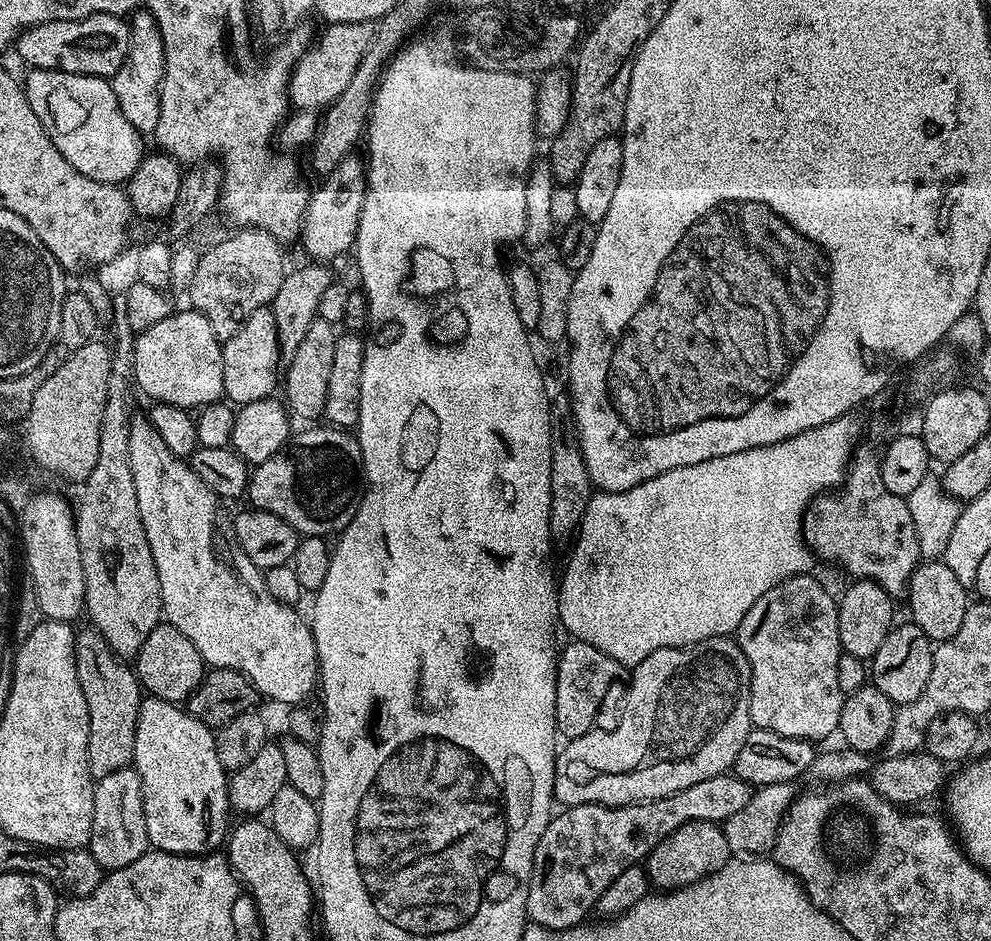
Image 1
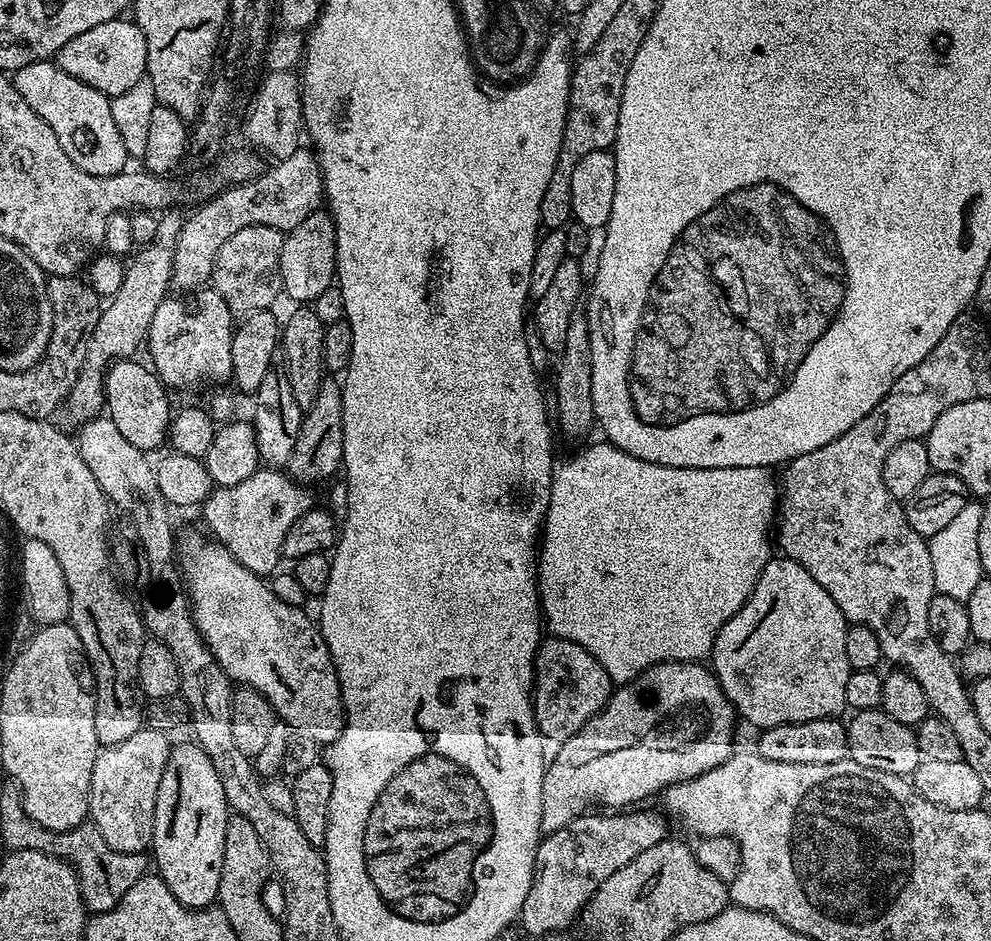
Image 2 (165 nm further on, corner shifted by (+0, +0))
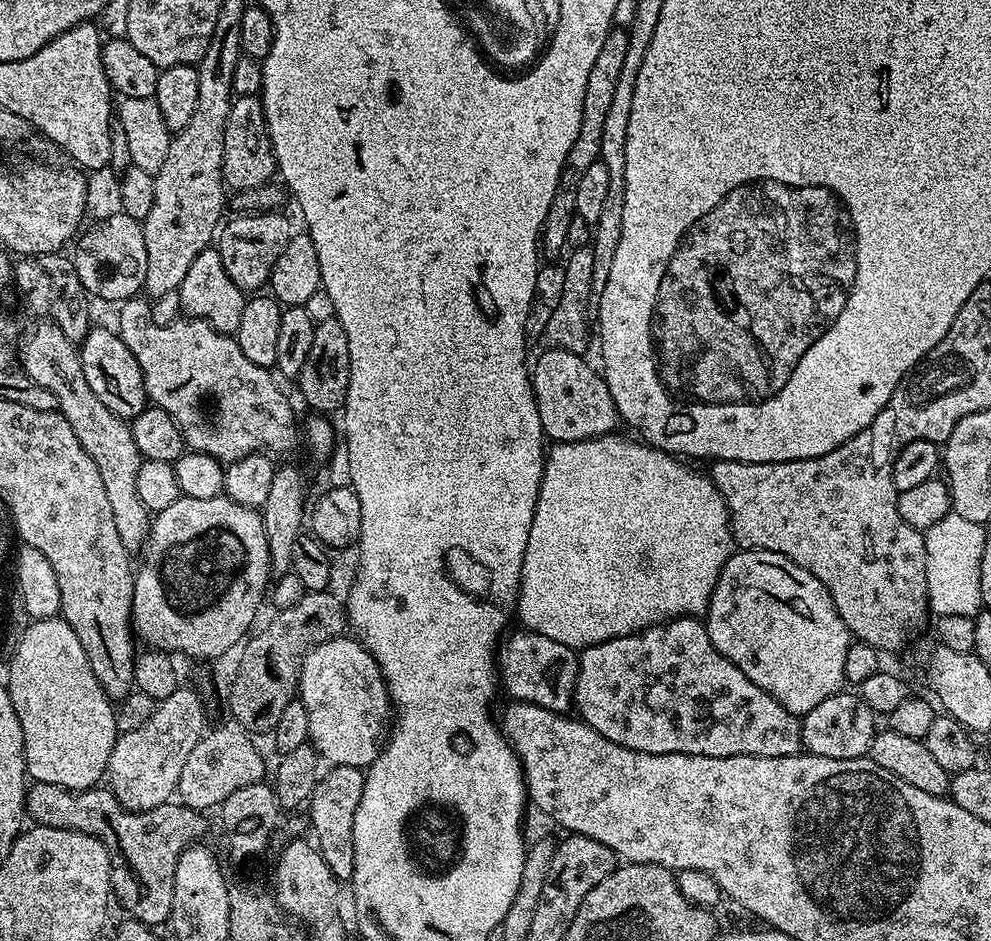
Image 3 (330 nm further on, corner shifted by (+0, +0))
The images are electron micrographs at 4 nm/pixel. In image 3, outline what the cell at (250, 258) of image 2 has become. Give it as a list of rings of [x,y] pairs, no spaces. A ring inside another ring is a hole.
[[[273,210],[237,215],[237,220],[230,221],[228,225],[225,223],[219,233],[218,247],[222,266],[226,274],[230,274],[232,281],[246,294],[263,289],[260,287],[263,284],[265,287],[271,281],[274,262],[278,262],[278,254],[286,250],[286,242],[290,242],[294,235],[294,227],[292,228],[291,222],[282,212]]]

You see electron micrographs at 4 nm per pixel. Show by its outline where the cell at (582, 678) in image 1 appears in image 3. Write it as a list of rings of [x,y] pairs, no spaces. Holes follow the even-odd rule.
[[[513,631],[498,648],[498,676],[503,691],[505,688],[512,695],[511,699],[521,704],[567,713],[576,699],[576,679],[580,665],[577,649],[554,642],[554,638],[546,638],[537,632],[519,631]]]

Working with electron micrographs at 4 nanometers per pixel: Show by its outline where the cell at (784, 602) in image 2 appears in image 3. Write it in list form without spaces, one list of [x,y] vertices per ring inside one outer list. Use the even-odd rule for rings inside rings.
[[[733,551],[726,566],[722,566],[716,589],[708,599],[706,627],[713,646],[793,717],[803,717],[804,713],[814,710],[818,702],[826,702],[826,698],[845,687],[846,650],[850,643],[846,622],[842,622],[826,586],[782,554]]]

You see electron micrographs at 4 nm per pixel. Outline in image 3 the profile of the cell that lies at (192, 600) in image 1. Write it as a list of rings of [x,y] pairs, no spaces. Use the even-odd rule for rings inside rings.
[[[348,634],[335,636],[332,640],[311,648],[304,655],[298,665],[298,698],[302,706],[306,706],[306,715],[310,717],[308,739],[321,757],[332,766],[341,764],[364,770],[380,754],[382,737],[386,732],[384,719],[390,716],[390,697],[388,685],[384,683],[384,675],[380,673],[380,667],[377,666],[374,657],[359,639],[349,636]]]

